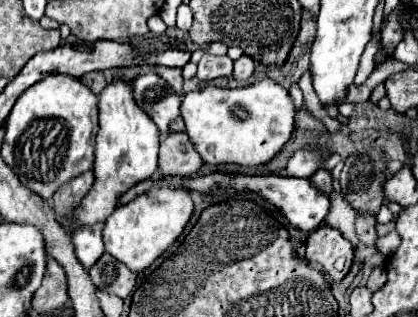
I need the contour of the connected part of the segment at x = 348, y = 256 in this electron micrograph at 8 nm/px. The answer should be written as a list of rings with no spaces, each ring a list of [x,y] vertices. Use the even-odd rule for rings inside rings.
[[[321,225],[305,243],[307,247],[307,261],[309,263],[321,263],[323,269],[327,273],[331,273],[333,281],[341,281],[353,263],[353,253],[355,247],[351,241],[347,241],[341,231],[329,227],[329,225]],[[337,259],[345,259],[345,267],[343,271],[335,269],[335,261]]]

